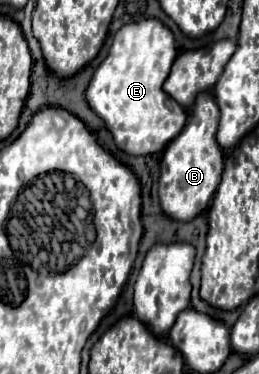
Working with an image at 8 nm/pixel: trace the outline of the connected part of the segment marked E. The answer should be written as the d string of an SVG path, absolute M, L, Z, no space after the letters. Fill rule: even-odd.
M143 20L125 24L113 40L109 56L95 70L85 100L89 108L105 122L117 148L131 156L147 156L163 152L169 140L177 138L177 132L187 122L187 112L161 90L169 76L173 60L177 56L175 40L169 28L159 20Z

